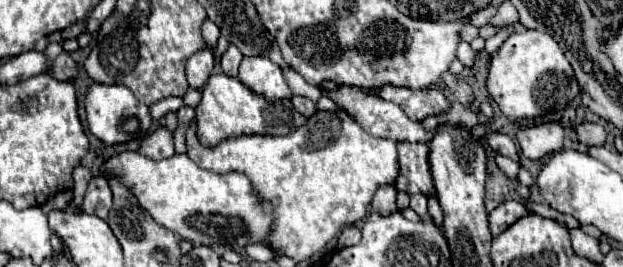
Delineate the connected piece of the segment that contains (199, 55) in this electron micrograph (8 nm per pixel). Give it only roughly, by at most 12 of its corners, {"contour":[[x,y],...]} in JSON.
{"contour":[[210,50],[196,52],[186,64],[188,84],[200,90],[214,70]]}

